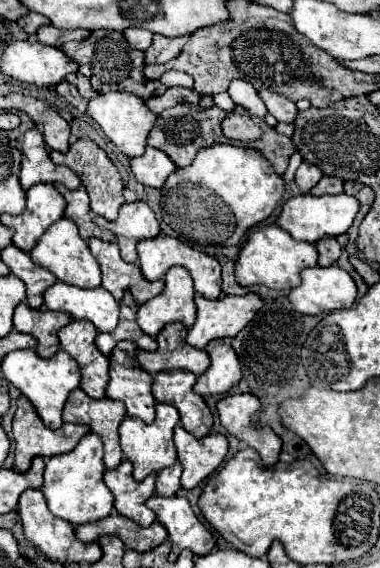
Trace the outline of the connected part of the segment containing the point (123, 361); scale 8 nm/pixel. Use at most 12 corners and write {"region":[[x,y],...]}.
{"region":[[137,346],[111,352],[105,396],[127,406],[127,416],[155,420],[151,374],[135,360]]}

